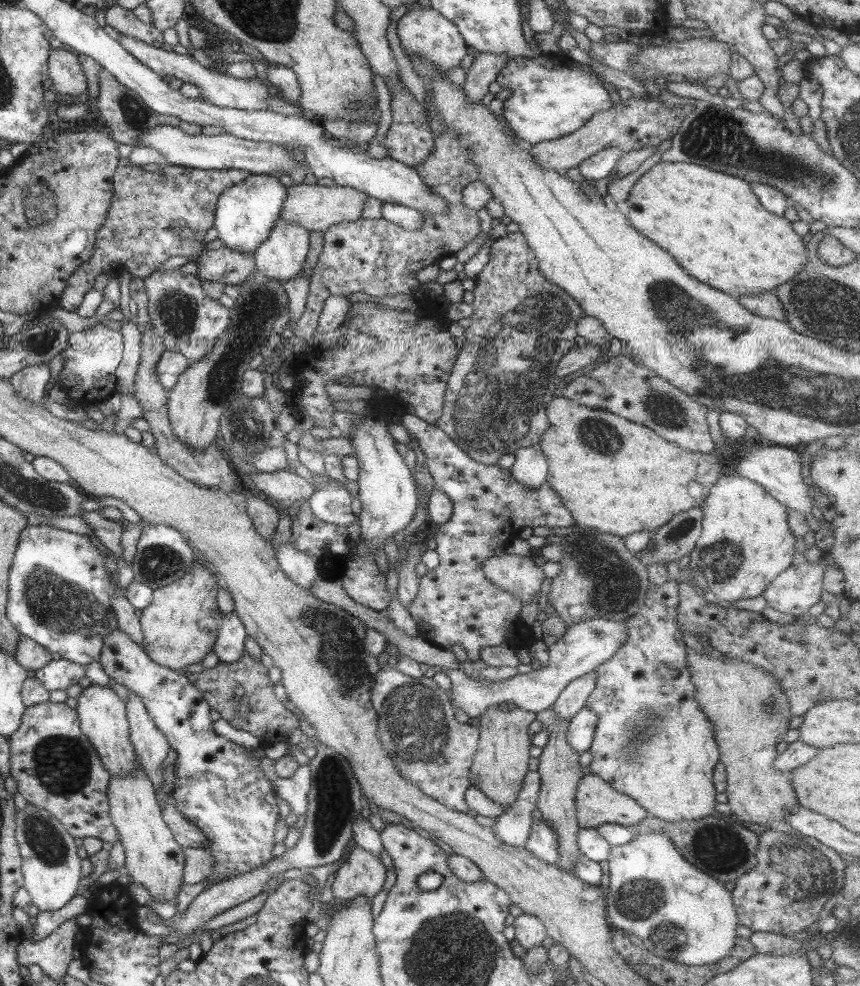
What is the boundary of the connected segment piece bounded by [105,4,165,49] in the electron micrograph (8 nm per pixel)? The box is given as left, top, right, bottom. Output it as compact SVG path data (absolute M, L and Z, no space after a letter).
M111 6L107 9L105 20L121 35L130 35L154 48L163 48L165 43L162 32L156 29L152 23L140 21L132 10L125 10L120 6Z

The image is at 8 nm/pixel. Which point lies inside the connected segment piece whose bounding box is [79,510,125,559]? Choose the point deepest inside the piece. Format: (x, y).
(109, 532)

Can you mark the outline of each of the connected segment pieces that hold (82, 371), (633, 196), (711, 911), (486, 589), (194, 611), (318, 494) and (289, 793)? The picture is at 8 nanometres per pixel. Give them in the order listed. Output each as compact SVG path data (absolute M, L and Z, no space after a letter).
M102 323L83 331L66 334L67 348L63 351L65 363L61 370L61 386L81 405L108 400L117 391L116 369L123 359L123 334Z
M665 162L656 163L651 169L636 180L634 187L629 192L627 199L630 210L628 210L628 221L635 230L644 234L649 240L652 240L657 246L660 246L665 252L668 252L676 262L690 274L690 277L696 278L699 282L710 286L716 290L720 290L732 298L740 298L740 295L748 295L748 293L760 293L775 291L778 287L786 282L789 282L801 270L801 266L808 261L806 239L797 235L792 227L790 221L784 217L776 217L769 214L766 209L762 207L758 197L752 191L749 182L724 174L714 172L705 166L690 164L686 162Z
M649 833L636 836L622 846L611 847L608 857L610 885L604 891L607 919L613 929L624 930L638 936L643 947L660 958L668 958L687 966L703 966L719 962L728 956L736 942L738 915L734 909L731 887L704 874L678 852L674 842L662 834Z
M407 413L402 417L402 422L400 422L400 424L408 430L408 434L410 434L411 437L414 436L414 438L418 440L418 444L425 454L425 462L428 464L428 468L430 468L430 474L433 475L437 490L444 492L453 502L453 513L450 520L440 525L439 531L435 536L434 543L436 543L435 550L439 554L439 565L434 569L430 569L426 575L419 579L418 592L416 593L414 600L410 602L410 606L407 608L412 618L416 621L416 624L421 631L421 636L428 640L428 642L432 642L432 644L440 646L441 648L450 648L456 646L456 644L462 644L468 651L468 661L470 662L475 660L480 661L480 653L489 646L500 646L500 644L508 643L513 648L526 647L530 649L531 645L528 642L531 639L535 641L535 639L532 634L532 628L526 625L521 619L520 612L524 604L520 603L514 595L510 595L510 593L504 591L504 589L496 586L486 578L484 574L484 561L495 554L494 551L496 548L505 548L512 540L514 540L514 538L519 538L520 531L526 527L536 528L536 526L546 526L548 528L566 528L566 526L572 526L572 524L574 524L572 514L566 510L566 506L562 504L562 498L560 498L547 482L543 486L540 486L540 489L528 491L527 489L524 489L517 480L514 480L514 476L512 476L509 470L500 467L498 464L490 464L490 466L488 466L470 458L470 456L466 454L466 451L462 450L442 429L440 429L440 427L438 427L438 425L424 422L421 418L418 418L416 415L411 415L410 413Z
M194 560L194 568L184 578L153 589L152 602L140 616L143 649L152 662L185 673L186 666L200 664L206 654L212 652L223 619L222 610L218 608L218 591L216 576L198 560Z
M338 481L328 482L324 489L316 490L309 498L312 512L328 524L348 526L355 520L360 520L352 512L352 494Z
M266 757L262 760L261 767L263 772L270 779L277 796L284 799L289 805L292 814L296 814L299 818L307 812L308 808L308 793L310 792L312 774L309 764L299 767L292 776L288 779L278 778L273 770L273 760L268 760Z

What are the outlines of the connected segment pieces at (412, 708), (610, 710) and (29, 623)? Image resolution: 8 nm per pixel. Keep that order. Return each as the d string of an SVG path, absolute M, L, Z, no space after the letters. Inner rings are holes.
M388 664L376 674L371 702L378 716L378 739L398 773L446 808L468 812L465 792L471 785L469 773L478 751L479 730L457 722L450 696L432 678L412 678Z
M668 580L662 585L649 585L645 603L634 616L628 617L626 641L612 658L595 668L595 690L586 700L585 708L597 715L597 726L589 752L594 759L589 765L592 775L600 776L614 790L634 798L655 818L666 822L701 820L715 814L716 789L714 766L719 762L719 749L709 719L702 713L695 698L695 687L688 666L687 646L678 627L678 582ZM662 666L680 670L676 679L665 682L658 670Z
M28 524L22 530L9 574L10 622L22 630L21 636L32 638L55 657L83 665L99 662L104 637L119 628L116 612L112 608L112 597L116 597L118 592L116 584L110 580L104 561L100 551L86 535L60 530L48 524Z

